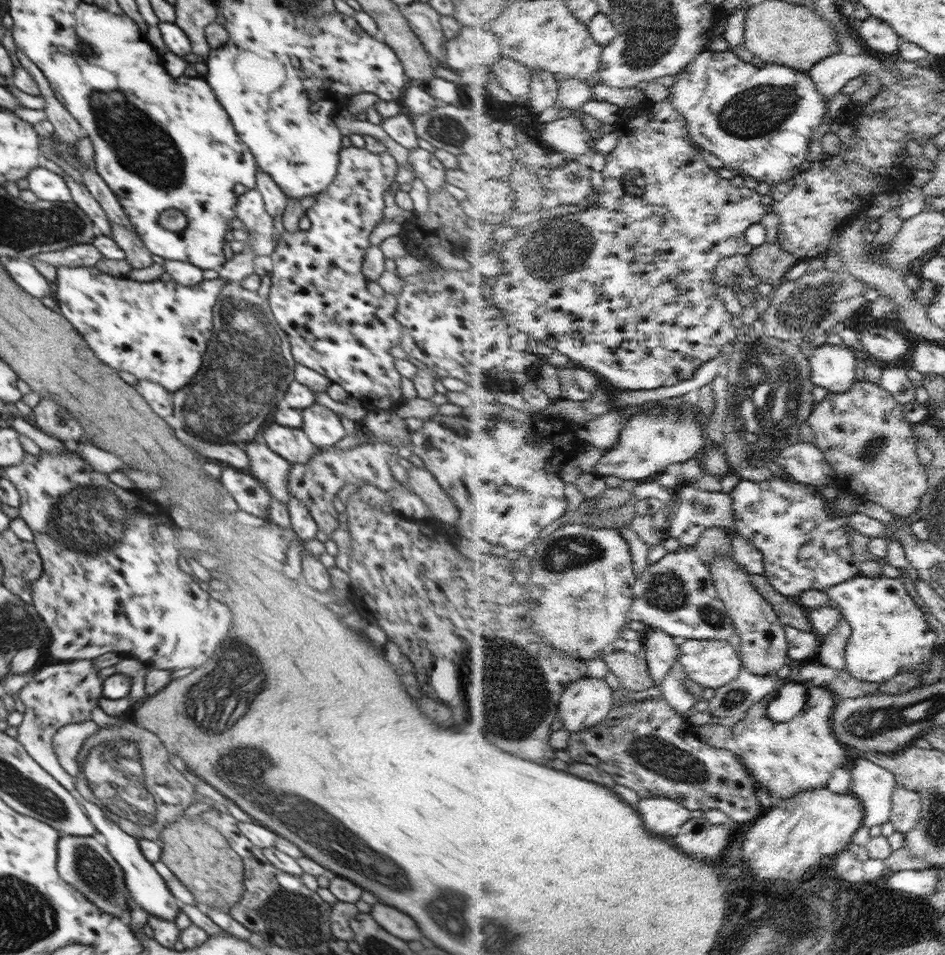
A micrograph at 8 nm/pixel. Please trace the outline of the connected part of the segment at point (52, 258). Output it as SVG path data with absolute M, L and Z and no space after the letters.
M75 244L74 246L69 246L68 248L63 248L62 251L54 251L54 252L45 252L38 253L37 255L32 256L30 259L31 262L39 262L40 260L44 263L49 263L50 266L56 266L59 264L64 264L72 267L92 267L103 258L100 254L100 251L92 244Z

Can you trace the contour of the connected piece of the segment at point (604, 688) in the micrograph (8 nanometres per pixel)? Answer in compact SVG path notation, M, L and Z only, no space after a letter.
M586 677L563 694L560 719L571 732L582 732L604 722L614 708L616 692L605 679Z

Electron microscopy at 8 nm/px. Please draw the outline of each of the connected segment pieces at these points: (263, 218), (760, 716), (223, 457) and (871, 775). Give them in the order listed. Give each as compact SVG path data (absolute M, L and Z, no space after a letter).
M254 187L237 195L235 208L237 218L246 225L248 233L248 245L258 256L271 255L274 252L276 242L272 239L273 217L264 209L264 200L260 191Z
M800 671L777 682L777 687L768 690L769 695L754 705L748 716L735 723L733 734L742 748L742 761L750 773L772 796L779 800L792 799L804 791L816 791L829 787L830 780L838 768L846 762L846 748L839 738L834 738L833 715L837 707L837 696L827 686L808 684L808 704L793 721L776 722L770 718L770 703L779 695L781 688L794 680L801 680Z
M185 428L173 429L173 431L176 432L177 439L181 443L184 442L184 444L192 446L194 450L198 450L206 458L226 462L226 464L229 464L236 470L248 469L250 466L249 456L236 444L208 442L190 433Z
M866 756L856 761L853 769L853 792L863 800L868 828L890 822L893 815L893 794L899 784L897 776L885 766Z

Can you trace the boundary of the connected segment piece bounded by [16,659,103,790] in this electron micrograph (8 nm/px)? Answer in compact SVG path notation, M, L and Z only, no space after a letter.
M76 660L44 666L34 672L31 680L16 694L24 704L23 721L18 727L18 742L26 752L48 774L51 774L64 788L75 789L75 777L64 771L52 746L52 737L64 725L76 724L90 720L90 711L99 706L99 696L103 694L103 679L98 675L99 669L90 660Z

